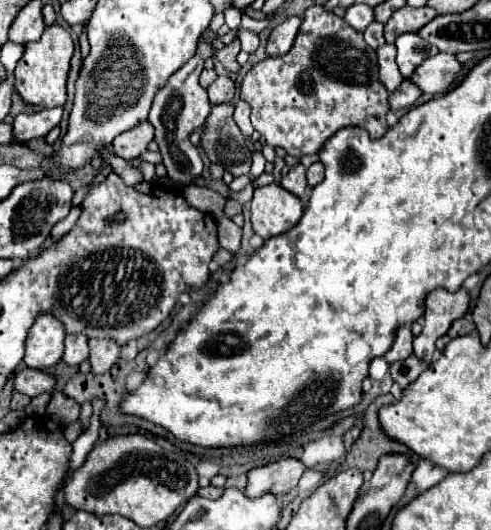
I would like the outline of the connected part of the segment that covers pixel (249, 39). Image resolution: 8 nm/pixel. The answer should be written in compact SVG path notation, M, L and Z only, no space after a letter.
M241 31L239 39L241 39L241 49L243 51L247 51L247 53L255 53L257 51L257 47L259 47L259 33L255 33L255 31Z

